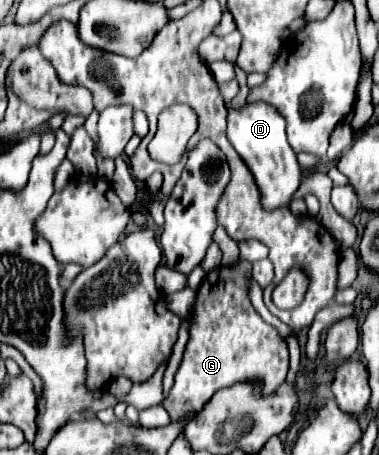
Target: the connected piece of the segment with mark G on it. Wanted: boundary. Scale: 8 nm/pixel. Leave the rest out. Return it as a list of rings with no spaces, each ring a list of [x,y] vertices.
[[[239,259],[231,267],[215,267],[199,285],[193,311],[185,319],[189,323],[189,341],[183,361],[175,373],[175,383],[163,401],[171,421],[177,421],[191,409],[201,411],[213,393],[235,383],[261,381],[263,393],[273,393],[285,383],[289,371],[287,341],[253,309],[249,301],[249,279],[251,263]]]

